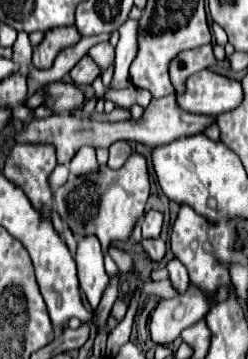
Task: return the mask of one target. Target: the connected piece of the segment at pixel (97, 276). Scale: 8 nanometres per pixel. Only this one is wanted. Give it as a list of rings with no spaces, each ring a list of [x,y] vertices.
[[[97,237],[77,239],[75,263],[77,263],[77,277],[79,277],[81,291],[89,299],[91,307],[95,309],[109,283],[109,275],[103,269],[103,253],[101,253]]]

